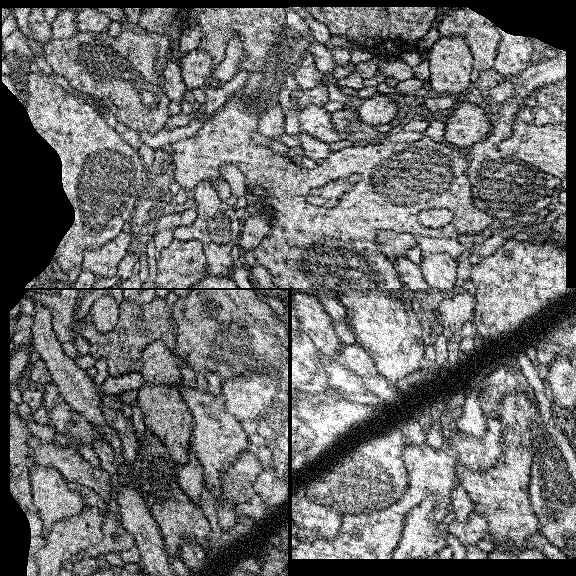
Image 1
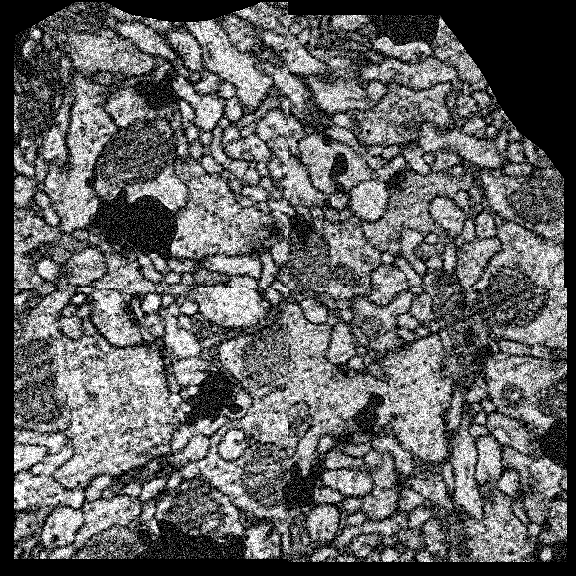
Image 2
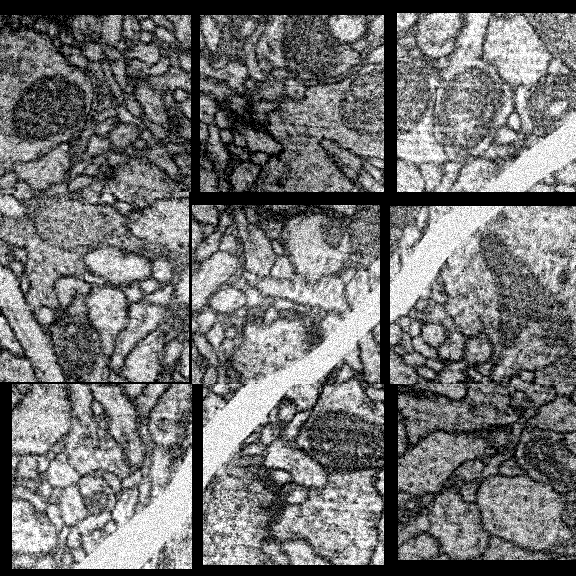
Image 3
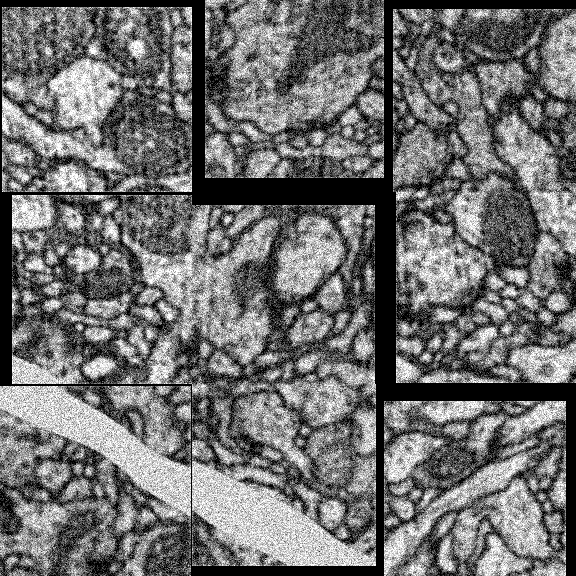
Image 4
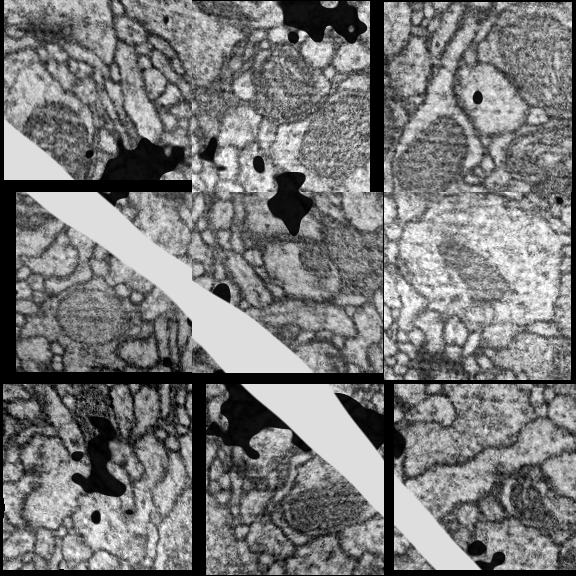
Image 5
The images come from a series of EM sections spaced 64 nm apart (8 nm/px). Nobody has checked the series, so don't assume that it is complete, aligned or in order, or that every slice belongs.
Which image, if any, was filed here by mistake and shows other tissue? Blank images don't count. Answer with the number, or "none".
none

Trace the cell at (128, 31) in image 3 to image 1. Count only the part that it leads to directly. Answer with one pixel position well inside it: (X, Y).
(173, 84)

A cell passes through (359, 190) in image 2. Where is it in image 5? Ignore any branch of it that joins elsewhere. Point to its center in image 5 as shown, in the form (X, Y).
(144, 354)

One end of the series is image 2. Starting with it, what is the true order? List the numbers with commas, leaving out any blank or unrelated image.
2, 1, 4, 3, 5

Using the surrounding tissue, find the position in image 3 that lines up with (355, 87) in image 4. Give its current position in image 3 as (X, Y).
(463, 321)

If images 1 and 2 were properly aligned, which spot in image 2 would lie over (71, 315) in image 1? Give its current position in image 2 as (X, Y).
(481, 186)

